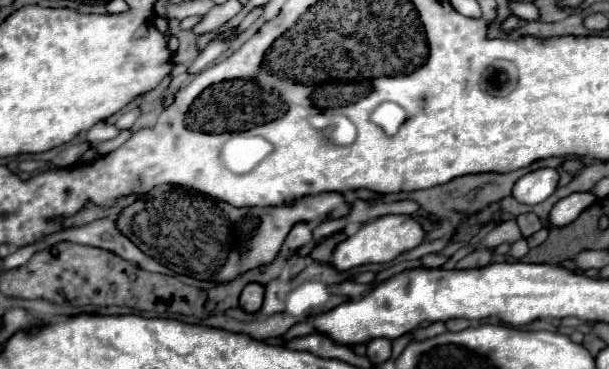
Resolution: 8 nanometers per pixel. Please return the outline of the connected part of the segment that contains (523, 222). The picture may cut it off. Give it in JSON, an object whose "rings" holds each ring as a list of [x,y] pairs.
{"rings":[[[535,213],[519,215],[519,217],[517,217],[517,223],[519,223],[519,227],[521,227],[521,231],[523,231],[525,237],[531,237],[533,233],[537,233],[537,231],[543,227],[543,225],[541,225],[541,219],[539,219]]]}

